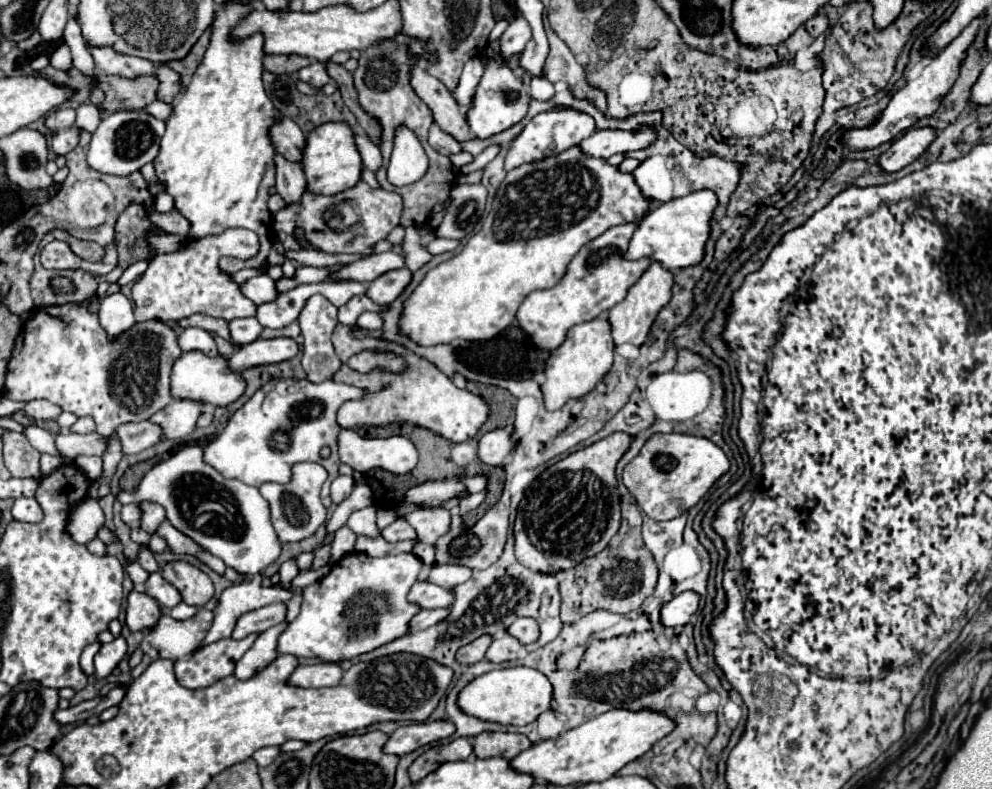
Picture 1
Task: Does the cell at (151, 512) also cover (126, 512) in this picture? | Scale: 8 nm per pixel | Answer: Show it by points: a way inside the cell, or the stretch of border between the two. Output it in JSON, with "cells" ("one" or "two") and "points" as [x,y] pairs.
{"cells":"two","points":[[138,504],[139,509],[141,510],[140,527]]}

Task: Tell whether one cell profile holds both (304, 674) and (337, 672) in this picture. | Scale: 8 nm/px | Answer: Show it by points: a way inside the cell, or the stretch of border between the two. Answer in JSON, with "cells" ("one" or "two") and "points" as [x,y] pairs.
{"cells":"one","points":[[305,673]]}

